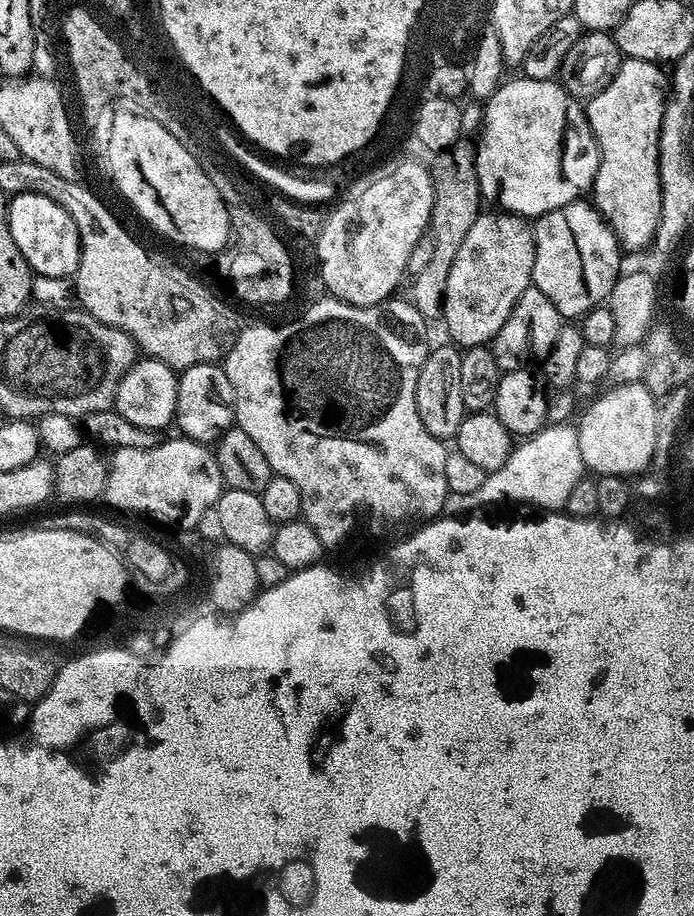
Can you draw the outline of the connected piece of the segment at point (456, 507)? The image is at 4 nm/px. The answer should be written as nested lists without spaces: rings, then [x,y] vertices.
[[[571,423],[553,424],[540,429],[534,436],[529,436],[523,442],[517,443],[513,447],[510,458],[506,458],[506,462],[502,466],[498,466],[498,470],[487,473],[482,482],[482,486],[478,486],[478,490],[474,490],[474,494],[449,494],[444,503],[444,512],[448,514],[468,514],[471,508],[476,508],[479,504],[504,504],[509,500],[512,504],[533,504],[536,508],[544,508],[540,510],[560,510],[563,509],[566,497],[570,494],[570,490],[574,490],[574,486],[578,486],[578,482],[585,479],[586,469],[582,462],[582,450],[580,449],[580,433],[575,427],[571,428]]]

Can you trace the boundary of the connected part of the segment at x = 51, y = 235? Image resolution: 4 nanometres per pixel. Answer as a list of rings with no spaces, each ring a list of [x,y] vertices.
[[[17,192],[8,201],[8,225],[10,234],[14,234],[14,242],[18,242],[18,250],[22,250],[22,258],[26,258],[35,275],[75,277],[76,268],[80,265],[80,235],[70,214],[66,214],[62,206],[42,194]]]

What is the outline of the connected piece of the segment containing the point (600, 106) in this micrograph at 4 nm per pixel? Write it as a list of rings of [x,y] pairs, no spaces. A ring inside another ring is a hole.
[[[624,58],[617,73],[611,78],[605,89],[586,100],[586,115],[592,137],[600,151],[600,165],[596,171],[596,180],[590,189],[596,195],[594,207],[605,220],[608,227],[620,242],[625,253],[636,252],[653,243],[660,222],[662,210],[662,190],[660,189],[660,123],[666,103],[666,76],[661,65],[646,62],[642,58]]]

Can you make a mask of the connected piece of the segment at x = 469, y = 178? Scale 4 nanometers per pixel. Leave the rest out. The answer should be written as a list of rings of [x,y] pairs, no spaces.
[[[461,138],[456,145],[445,152],[435,153],[433,164],[430,164],[434,204],[430,221],[430,235],[434,242],[434,251],[426,270],[415,273],[412,279],[412,305],[422,314],[425,321],[439,321],[444,310],[444,291],[446,278],[450,278],[450,266],[454,266],[454,257],[466,239],[470,226],[480,217],[482,197],[480,183],[476,177],[476,150],[473,141]]]

